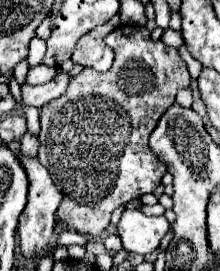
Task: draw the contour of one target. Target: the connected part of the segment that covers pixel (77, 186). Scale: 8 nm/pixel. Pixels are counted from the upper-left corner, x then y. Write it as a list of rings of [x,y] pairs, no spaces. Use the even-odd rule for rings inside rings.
[[[118,26],[106,36],[106,44],[114,48],[114,66],[108,72],[96,72],[92,68],[84,68],[78,76],[74,76],[66,88],[66,92],[44,104],[40,108],[40,150],[38,160],[48,168],[56,188],[62,192],[62,202],[58,206],[58,218],[86,236],[100,236],[108,224],[112,212],[136,200],[144,194],[150,194],[158,188],[166,164],[156,158],[156,154],[148,146],[148,138],[156,128],[162,114],[174,104],[174,96],[180,88],[190,86],[190,74],[184,66],[178,50],[164,46],[162,40],[154,42],[150,38],[148,28],[140,26]]]

